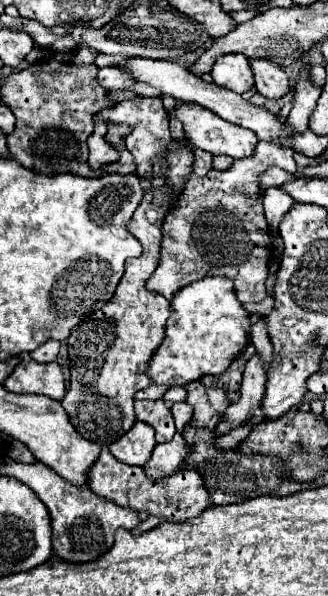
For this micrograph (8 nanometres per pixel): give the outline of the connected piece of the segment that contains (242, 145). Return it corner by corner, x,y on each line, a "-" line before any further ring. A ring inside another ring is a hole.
178,103
176,109
168,113
168,117
174,117
174,119
182,121
186,139
192,143
192,147
204,149
204,151
208,151
212,155
228,155
232,159
244,159
244,157
250,157
254,153
256,143
258,143
256,133
252,133
252,131
248,131
248,129
244,129
240,125
224,121
216,113
204,109
204,107
196,105
196,103

